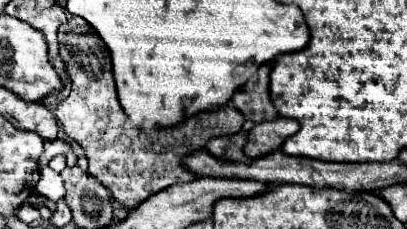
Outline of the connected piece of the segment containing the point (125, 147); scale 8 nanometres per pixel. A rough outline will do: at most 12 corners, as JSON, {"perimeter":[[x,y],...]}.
{"perimeter":[[80,16],[58,30],[72,82],[58,104],[88,172],[136,208],[196,176],[182,158],[234,134],[232,106],[134,128],[112,60]]}

